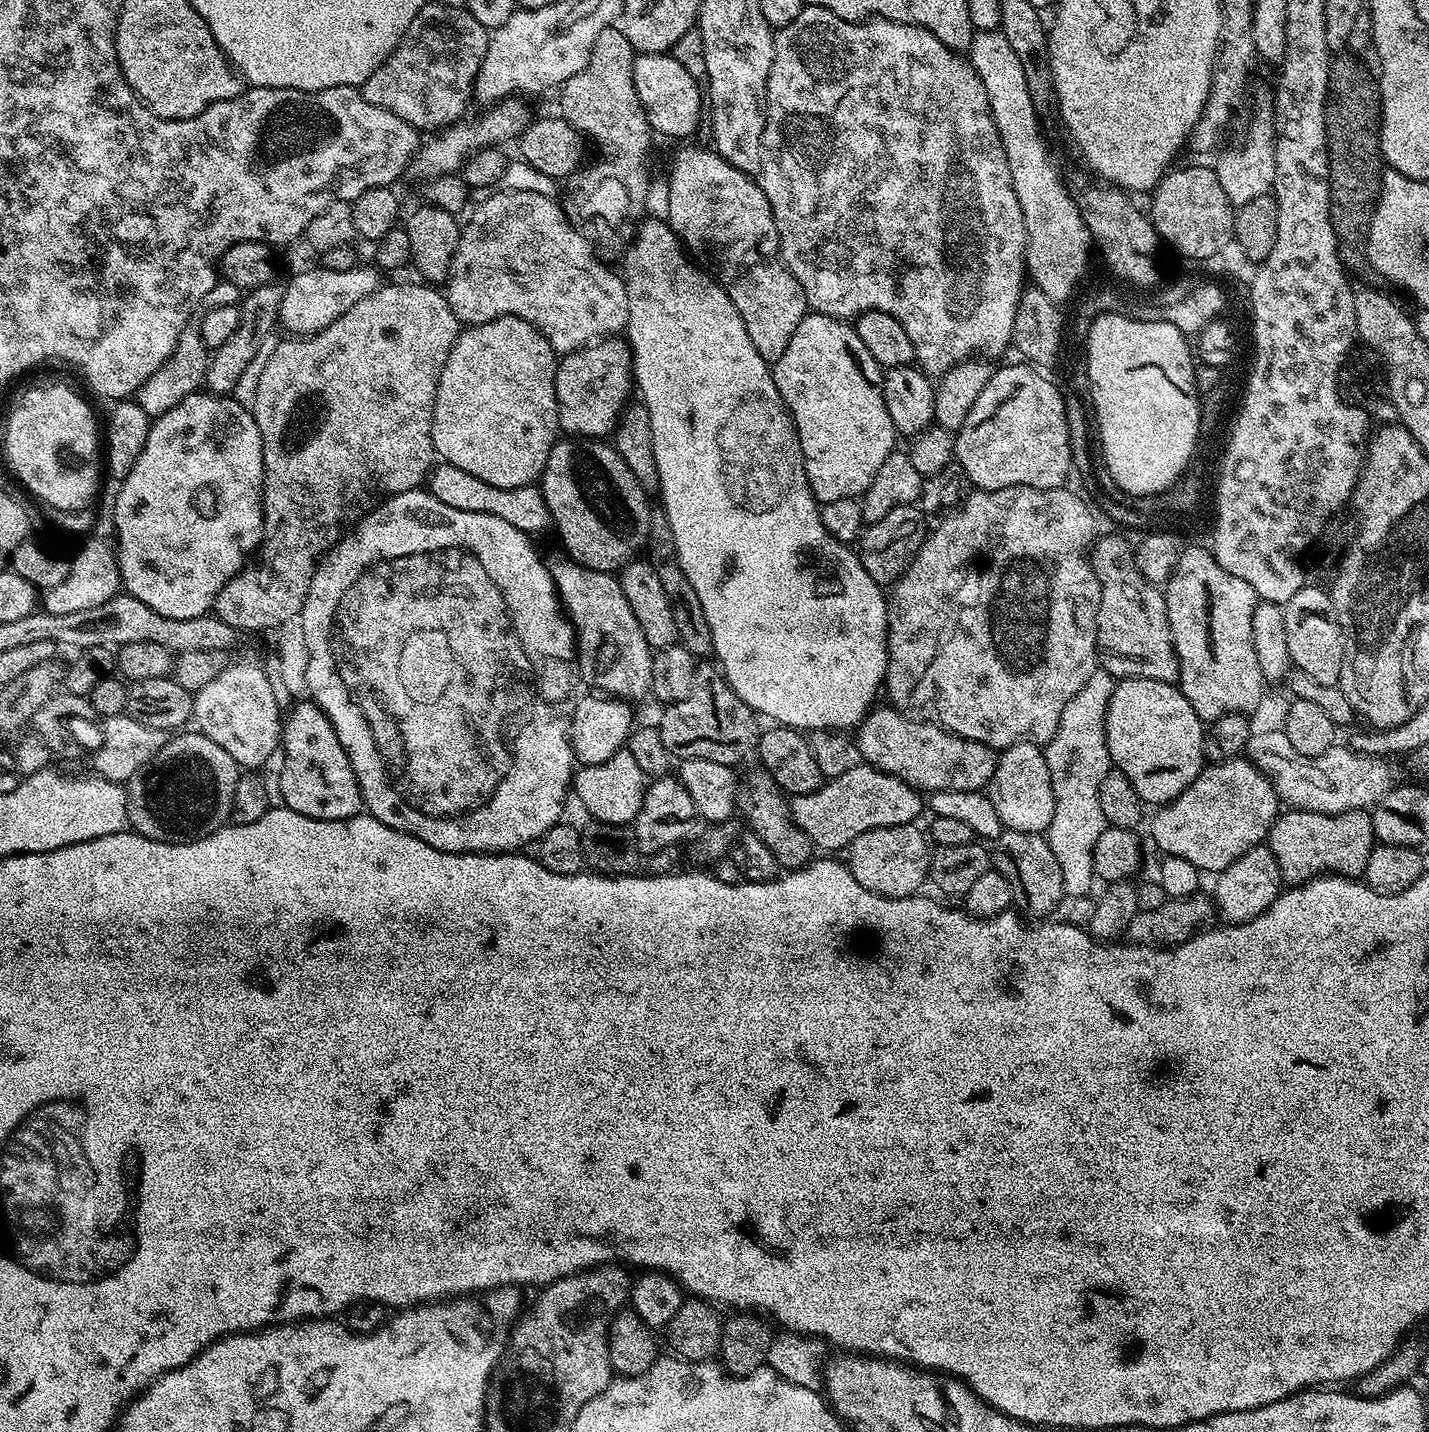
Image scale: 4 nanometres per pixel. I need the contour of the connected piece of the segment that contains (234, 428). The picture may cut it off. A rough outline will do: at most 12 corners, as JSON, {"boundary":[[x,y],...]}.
{"boundary":[[191,392],[112,504],[120,583],[194,618],[264,539],[251,411]]}

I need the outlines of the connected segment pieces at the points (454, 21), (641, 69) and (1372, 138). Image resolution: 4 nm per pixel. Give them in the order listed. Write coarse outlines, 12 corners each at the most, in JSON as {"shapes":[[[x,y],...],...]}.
{"shapes":[[[429,2],[366,102],[418,130],[473,103],[489,29]],[[671,54],[634,62],[649,129],[688,136],[702,88]],[[1340,54],[1326,106],[1330,218],[1365,267],[1386,165],[1380,89]]]}

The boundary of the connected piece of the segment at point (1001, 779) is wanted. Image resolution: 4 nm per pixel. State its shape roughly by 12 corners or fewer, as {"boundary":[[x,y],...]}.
{"boundary":[[1044,748],[1003,749],[986,794],[1007,831],[1047,833]]}

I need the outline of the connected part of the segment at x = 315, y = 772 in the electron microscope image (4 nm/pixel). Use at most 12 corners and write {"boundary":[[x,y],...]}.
{"boundary":[[308,698],[282,724],[284,807],[361,815],[356,775]]}

